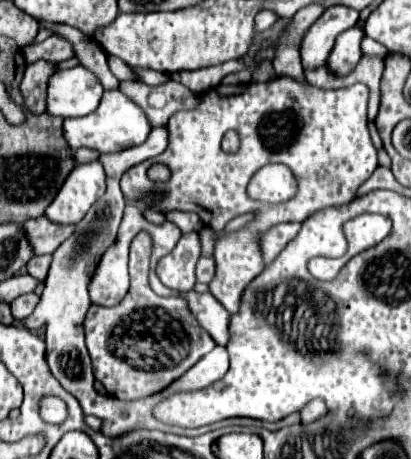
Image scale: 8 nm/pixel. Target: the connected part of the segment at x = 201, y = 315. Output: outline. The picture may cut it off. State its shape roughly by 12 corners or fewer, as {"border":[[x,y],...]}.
{"border":[[158,276],[160,296],[182,296],[218,346],[228,342],[230,314],[210,292],[174,292]]}

